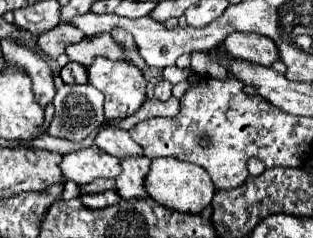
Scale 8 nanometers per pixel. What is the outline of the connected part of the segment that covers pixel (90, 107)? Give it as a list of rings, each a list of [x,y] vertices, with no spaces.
[[[89,82],[81,86],[65,84],[57,90],[53,106],[55,116],[47,132],[57,138],[79,142],[105,122],[103,96]]]

